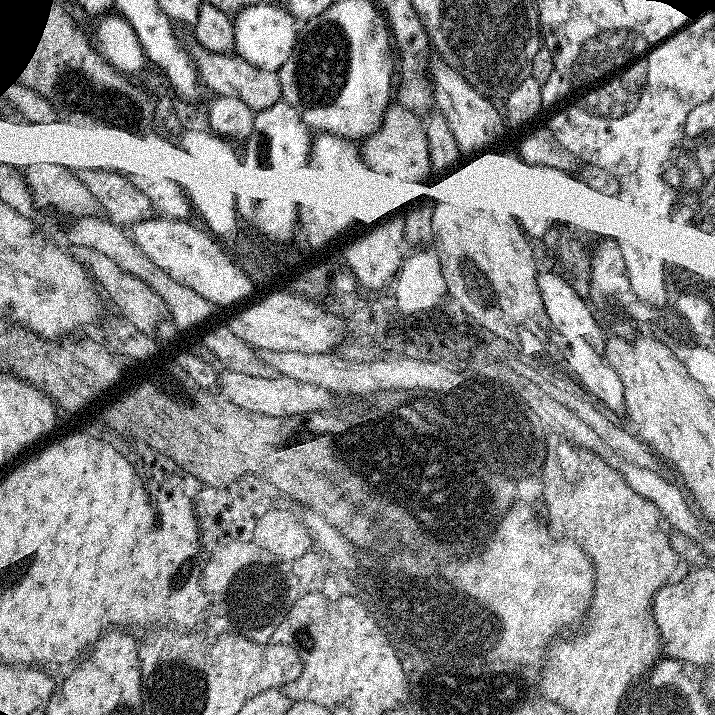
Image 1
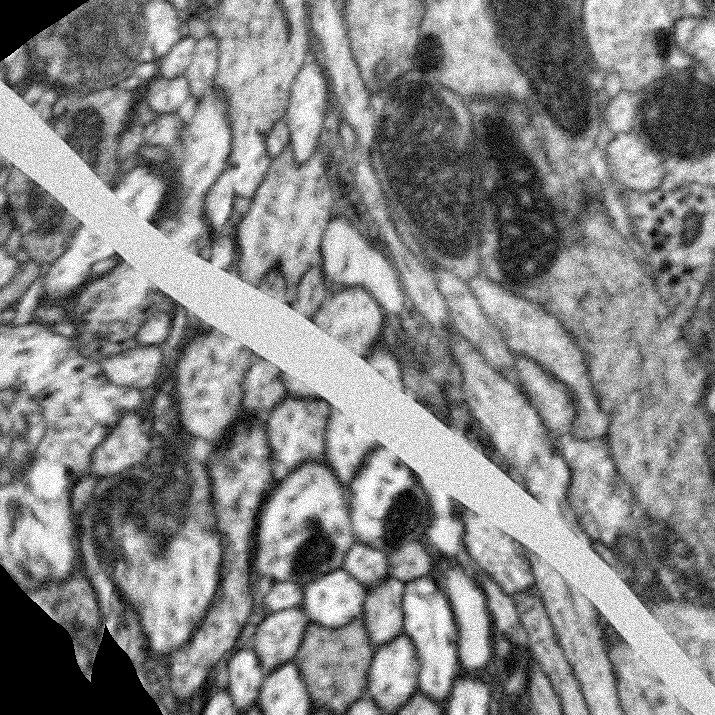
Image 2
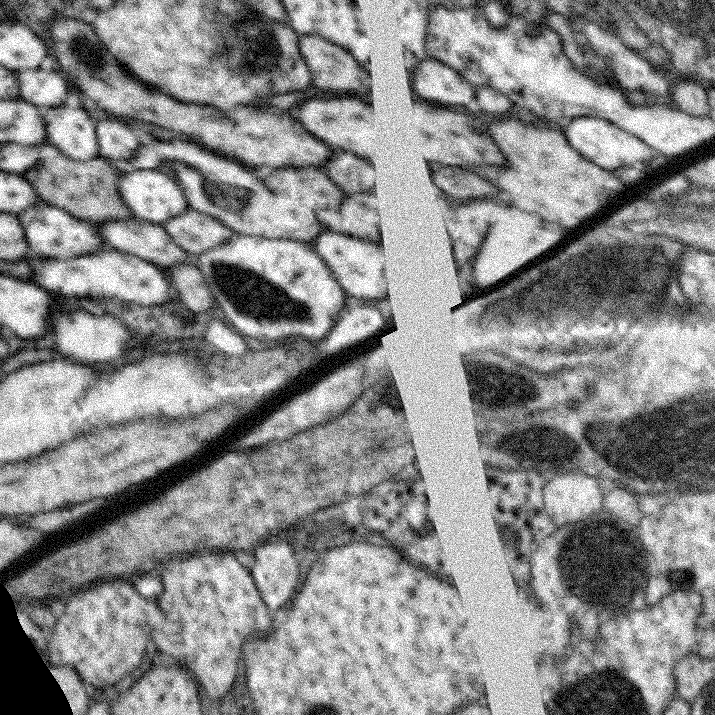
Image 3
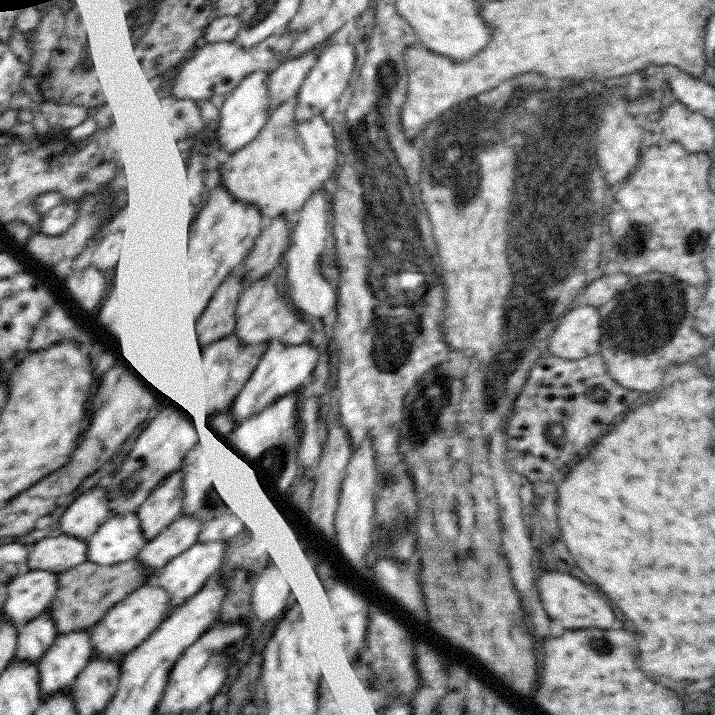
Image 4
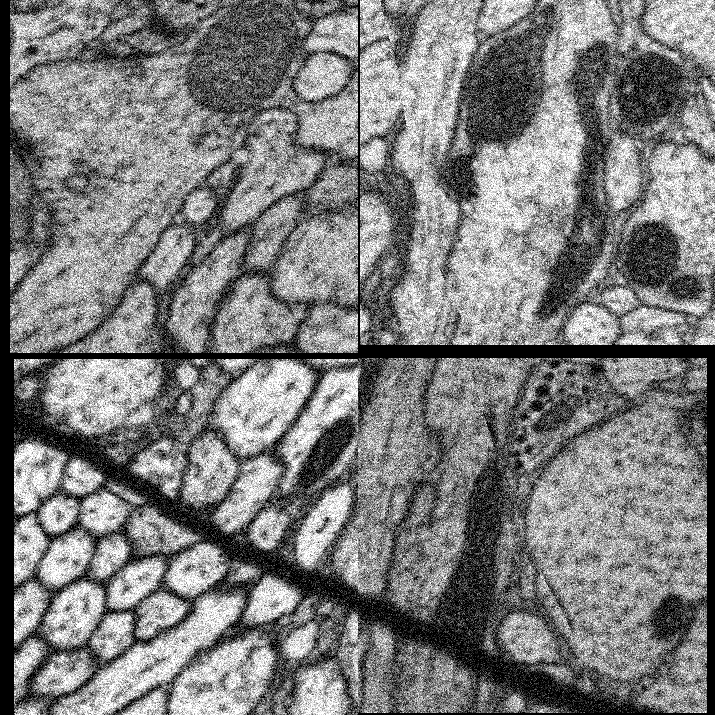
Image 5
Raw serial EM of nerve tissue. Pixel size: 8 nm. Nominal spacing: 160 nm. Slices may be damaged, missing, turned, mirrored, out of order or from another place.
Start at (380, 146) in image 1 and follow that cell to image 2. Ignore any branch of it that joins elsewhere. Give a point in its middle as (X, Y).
(297, 434)

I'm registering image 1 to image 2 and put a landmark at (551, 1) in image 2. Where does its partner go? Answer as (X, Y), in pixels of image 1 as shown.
(425, 651)

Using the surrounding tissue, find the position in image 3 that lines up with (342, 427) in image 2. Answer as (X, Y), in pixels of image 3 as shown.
(327, 246)

